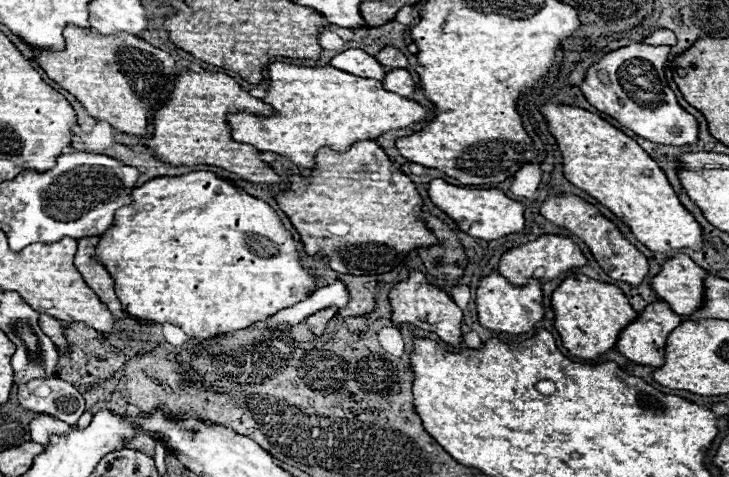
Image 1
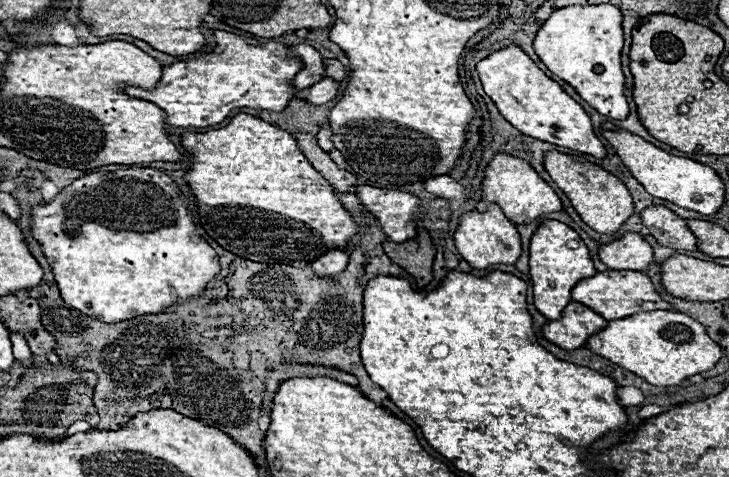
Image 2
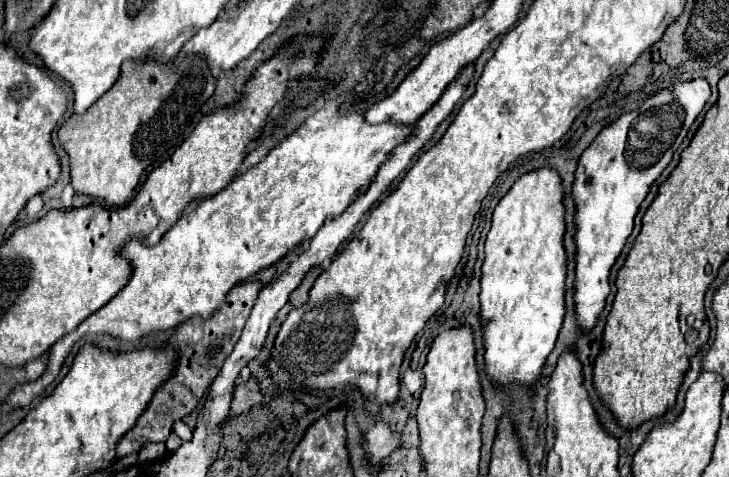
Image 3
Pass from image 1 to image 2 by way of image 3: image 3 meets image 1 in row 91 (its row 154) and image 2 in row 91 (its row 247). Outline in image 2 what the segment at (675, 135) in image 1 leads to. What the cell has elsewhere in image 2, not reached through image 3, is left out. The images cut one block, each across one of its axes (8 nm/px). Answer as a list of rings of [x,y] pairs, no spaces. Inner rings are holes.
[[[614,4],[560,8],[540,26],[534,40],[534,50],[550,72],[568,82],[594,110],[614,120],[626,120],[630,114],[624,96],[622,46],[622,12]]]

